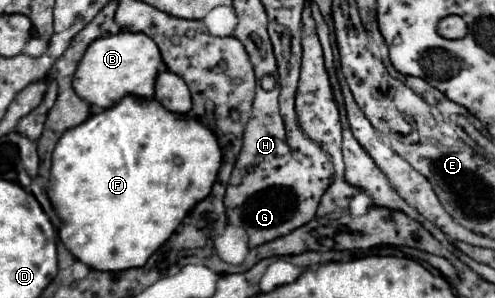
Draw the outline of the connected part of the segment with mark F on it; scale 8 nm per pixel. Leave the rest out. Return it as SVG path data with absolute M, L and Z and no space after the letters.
M128 95L126 99L116 103L114 107L110 107L110 109L98 113L98 115L90 115L78 127L72 127L70 131L66 131L62 135L62 139L58 139L56 149L52 153L48 195L54 209L56 209L56 213L58 213L58 217L60 217L60 221L62 221L60 239L62 239L64 247L78 261L82 261L82 263L86 263L86 265L90 265L92 269L98 269L98 271L124 271L124 269L132 269L132 267L142 267L148 261L148 257L176 231L176 227L182 223L186 213L198 201L202 201L204 197L210 195L210 189L216 181L220 163L222 163L222 153L220 153L220 147L218 147L218 141L216 141L214 133L190 115L176 115L172 111L166 111L156 99L142 99L142 97Z

